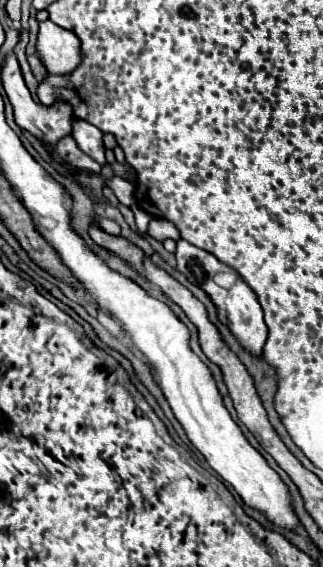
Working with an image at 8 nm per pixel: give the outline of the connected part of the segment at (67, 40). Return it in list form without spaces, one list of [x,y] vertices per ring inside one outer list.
[[[52,21],[40,23],[36,49],[44,67],[52,75],[70,73],[82,61],[80,39],[72,31],[66,31]]]

